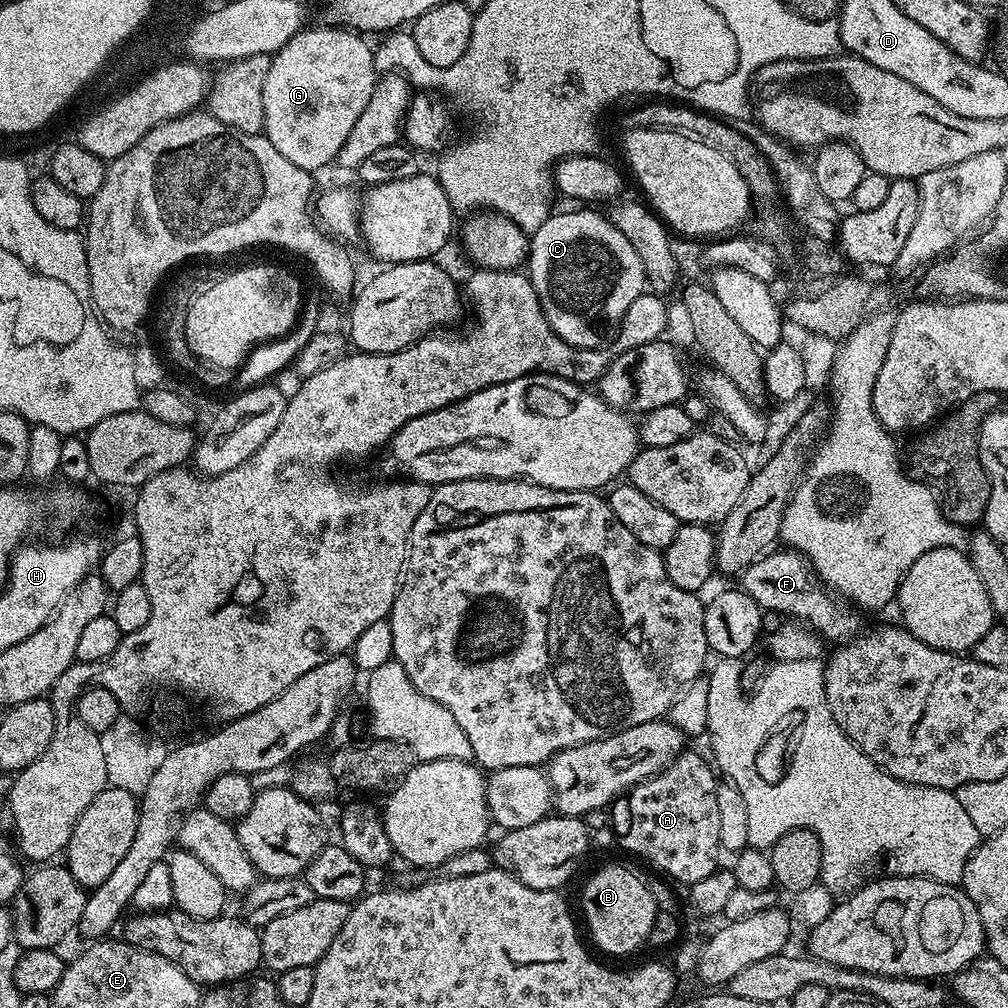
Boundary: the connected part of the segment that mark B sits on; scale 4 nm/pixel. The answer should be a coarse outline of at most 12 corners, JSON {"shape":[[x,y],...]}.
{"shape":[[604,864],[580,908],[612,956],[648,943],[657,906],[643,879]]}

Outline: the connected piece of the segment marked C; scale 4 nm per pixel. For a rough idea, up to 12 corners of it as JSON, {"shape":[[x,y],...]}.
{"shape":[[596,210],[531,233],[546,322],[605,347],[646,291],[630,238]]}

